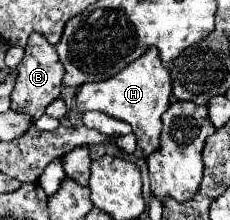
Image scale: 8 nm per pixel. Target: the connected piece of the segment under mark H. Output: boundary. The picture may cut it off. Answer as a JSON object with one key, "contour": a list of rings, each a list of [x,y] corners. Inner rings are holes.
{"contour":[[[149,47],[139,59],[129,63],[117,75],[113,75],[105,81],[95,81],[95,83],[81,85],[81,89],[77,91],[75,103],[77,103],[79,113],[103,111],[105,115],[127,121],[133,127],[133,133],[137,137],[137,149],[133,153],[133,157],[135,159],[147,159],[159,147],[161,115],[169,107],[169,97],[171,97],[169,71],[161,65],[159,51],[155,47]]]}

